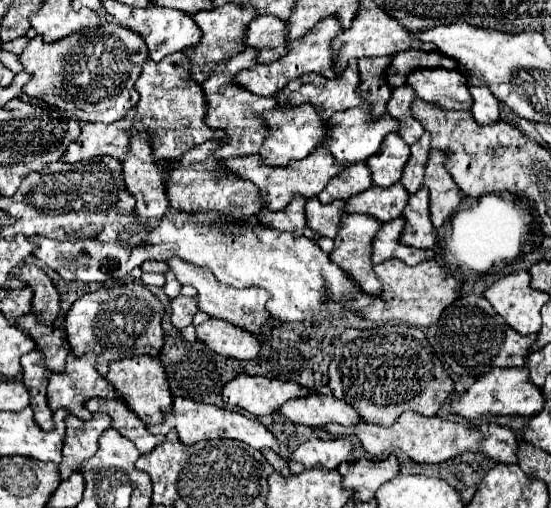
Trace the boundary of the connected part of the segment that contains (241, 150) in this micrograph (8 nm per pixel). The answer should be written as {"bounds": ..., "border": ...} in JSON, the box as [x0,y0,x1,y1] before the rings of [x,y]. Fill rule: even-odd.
{"bounds":[201,49,277,159],"border":[[[247,49],[247,51],[227,59],[227,63],[217,63],[209,71],[207,79],[201,83],[205,99],[207,99],[207,119],[205,119],[205,123],[209,123],[209,127],[213,127],[213,129],[227,131],[227,139],[223,141],[223,145],[217,151],[213,151],[213,155],[217,155],[219,159],[233,157],[233,155],[255,155],[261,149],[261,143],[267,135],[267,127],[259,119],[259,113],[265,111],[265,109],[275,109],[277,99],[253,95],[253,93],[245,91],[243,87],[231,83],[231,79],[233,79],[231,75],[239,73],[241,69],[255,67],[255,57],[257,57],[257,51]]]}

